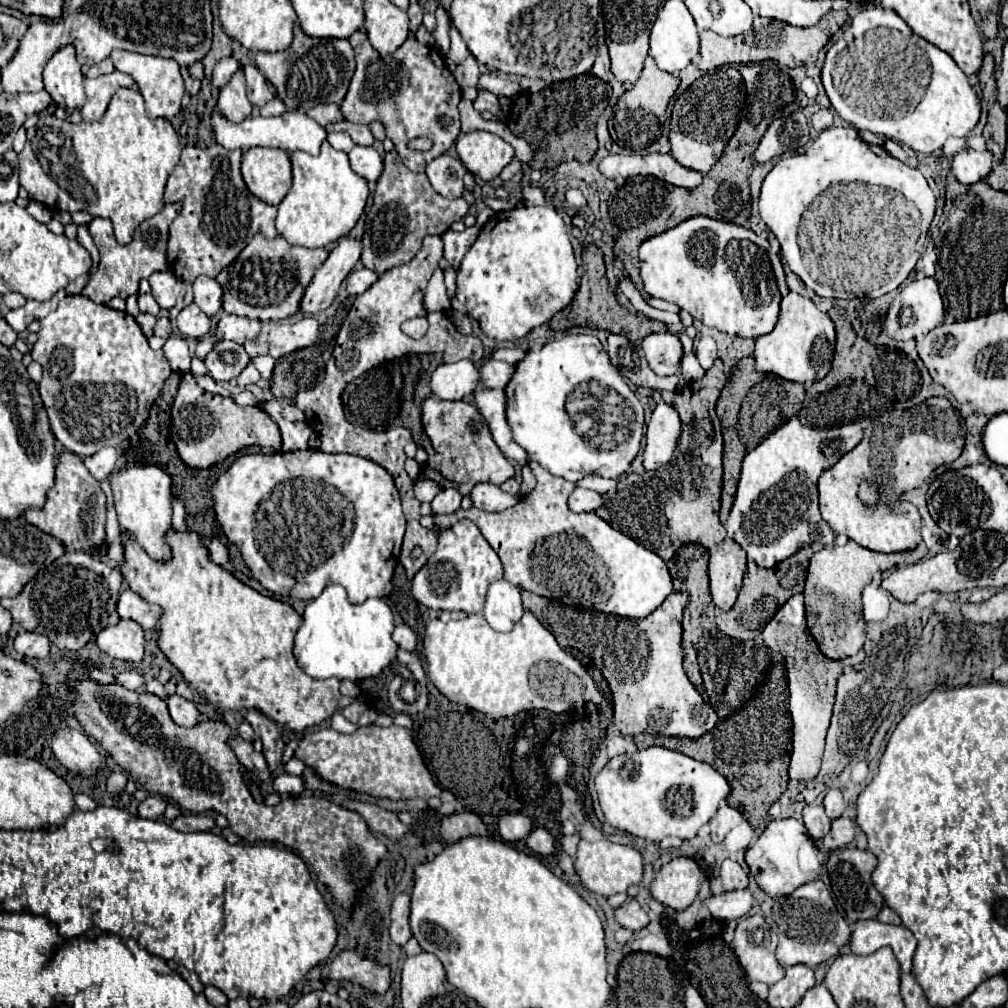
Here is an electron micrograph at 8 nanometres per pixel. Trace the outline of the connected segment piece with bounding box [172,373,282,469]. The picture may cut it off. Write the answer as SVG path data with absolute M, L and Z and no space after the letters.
M186 373L182 377L178 395L172 405L172 441L178 449L180 459L188 467L196 469L210 467L250 445L272 447L280 451L282 443L280 429L266 411L262 411L260 407L242 407L234 403L232 397L222 397L200 389L192 373Z

